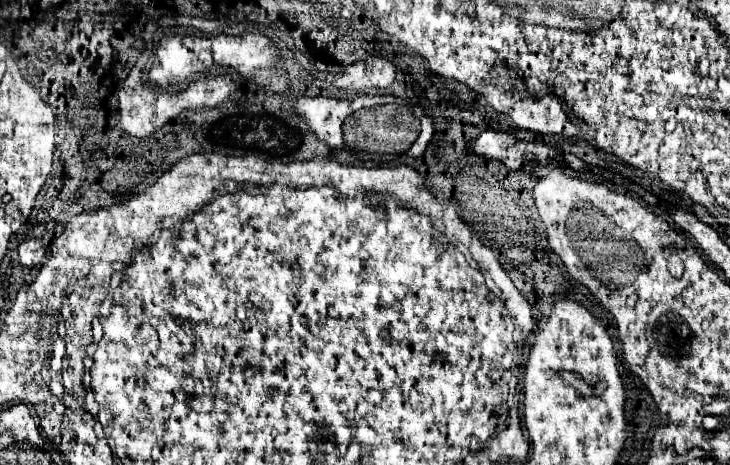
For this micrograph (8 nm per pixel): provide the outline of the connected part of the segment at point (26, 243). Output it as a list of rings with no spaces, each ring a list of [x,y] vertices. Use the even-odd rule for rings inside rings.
[[[15,240],[15,242],[23,242],[15,246],[23,268],[35,268],[35,264],[43,264],[43,256],[47,256],[47,248],[43,248],[39,240]]]

